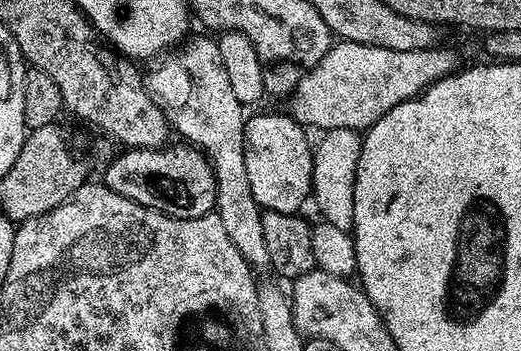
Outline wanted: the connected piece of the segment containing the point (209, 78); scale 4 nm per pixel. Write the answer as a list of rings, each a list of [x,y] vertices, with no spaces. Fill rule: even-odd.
[[[210,35],[193,36],[184,39],[174,51],[151,66],[156,68],[146,69],[147,93],[165,114],[168,125],[174,131],[176,128],[186,143],[198,148],[210,160],[211,167],[215,169],[214,215],[221,218],[221,226],[225,226],[229,242],[237,246],[247,263],[263,266],[268,263],[262,229],[263,212],[253,198],[249,174],[245,174],[245,106],[233,92],[225,70],[225,58],[221,58],[218,49],[218,39]]]

